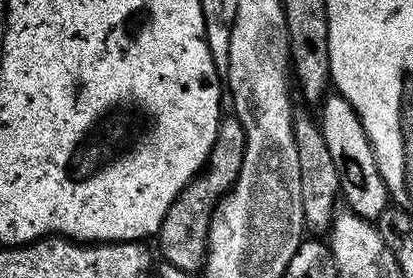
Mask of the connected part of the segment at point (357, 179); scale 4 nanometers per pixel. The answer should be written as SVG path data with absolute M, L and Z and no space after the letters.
M330 94L320 105L320 123L324 134L324 143L332 154L332 162L336 162L336 170L340 178L341 197L349 211L355 212L360 218L376 222L380 214L391 203L390 191L386 189L384 178L378 169L376 154L372 150L372 142L352 106L344 97Z

